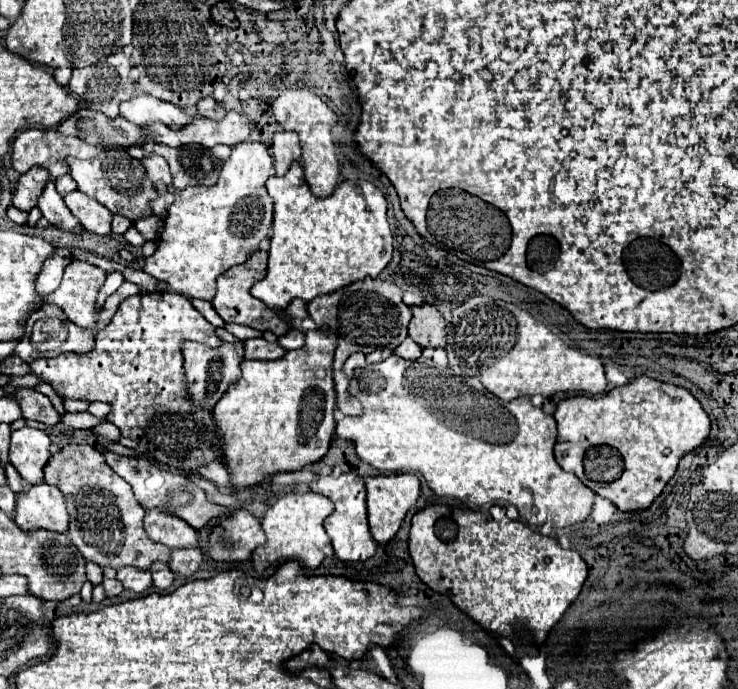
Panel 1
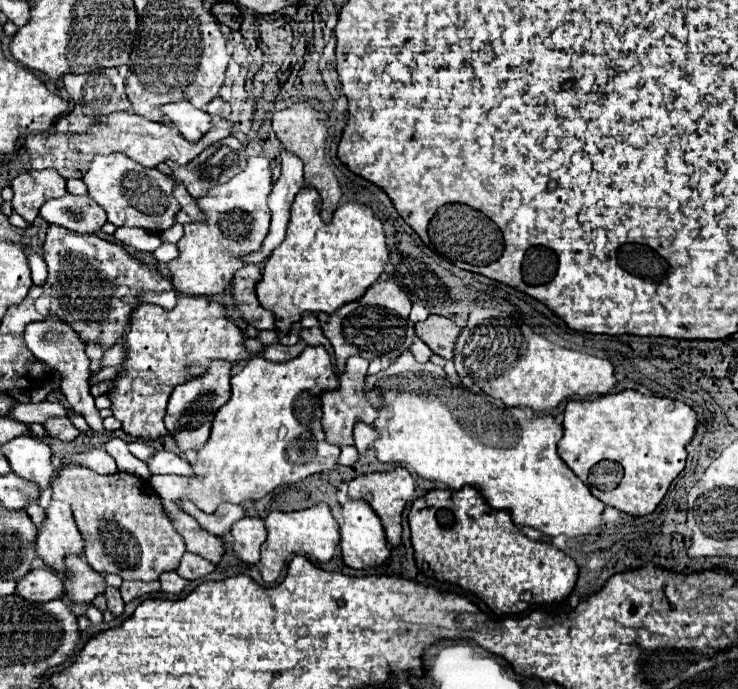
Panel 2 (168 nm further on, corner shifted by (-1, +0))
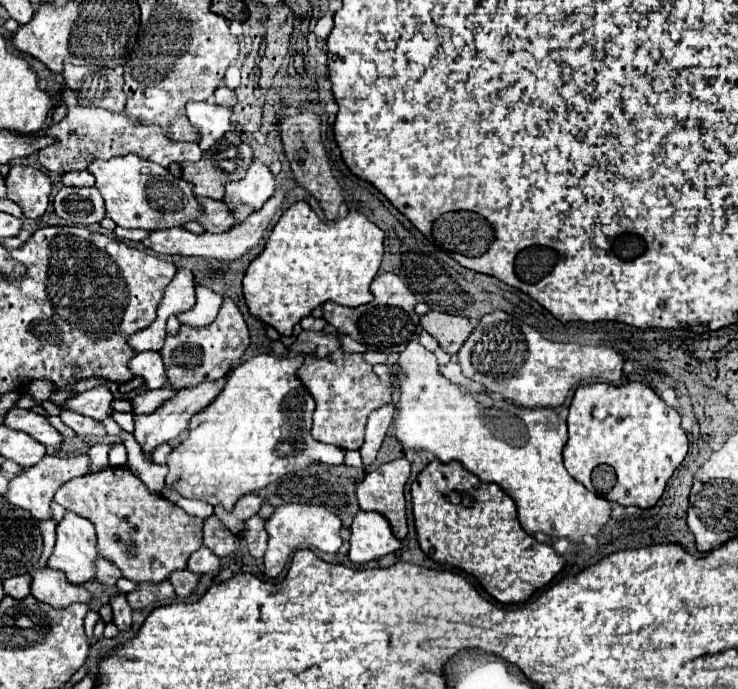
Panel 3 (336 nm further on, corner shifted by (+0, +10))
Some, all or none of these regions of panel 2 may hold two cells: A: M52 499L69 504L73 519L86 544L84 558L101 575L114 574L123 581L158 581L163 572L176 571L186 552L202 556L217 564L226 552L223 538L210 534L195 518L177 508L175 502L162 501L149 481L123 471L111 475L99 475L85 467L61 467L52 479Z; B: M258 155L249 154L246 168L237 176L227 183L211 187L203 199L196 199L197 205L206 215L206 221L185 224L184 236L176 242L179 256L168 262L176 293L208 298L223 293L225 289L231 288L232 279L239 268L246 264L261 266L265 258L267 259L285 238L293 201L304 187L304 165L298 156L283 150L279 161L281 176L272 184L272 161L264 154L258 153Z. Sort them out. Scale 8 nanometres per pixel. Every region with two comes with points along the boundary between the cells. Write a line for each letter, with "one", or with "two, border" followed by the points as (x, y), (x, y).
A: two, border (162, 501), (164, 512), (182, 537), (188, 550)
B: two, border (272, 184), (267, 196), (270, 216), (268, 230), (260, 246), (241, 258), (244, 264)

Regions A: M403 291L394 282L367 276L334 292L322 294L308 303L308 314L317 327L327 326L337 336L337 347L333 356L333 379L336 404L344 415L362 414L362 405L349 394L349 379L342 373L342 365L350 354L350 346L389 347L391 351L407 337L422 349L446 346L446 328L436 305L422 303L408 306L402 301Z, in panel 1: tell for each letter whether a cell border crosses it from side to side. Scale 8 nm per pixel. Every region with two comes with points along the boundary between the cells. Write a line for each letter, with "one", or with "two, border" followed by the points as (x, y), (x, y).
A: two, border (409, 306), (411, 317), (407, 323), (408, 336)

